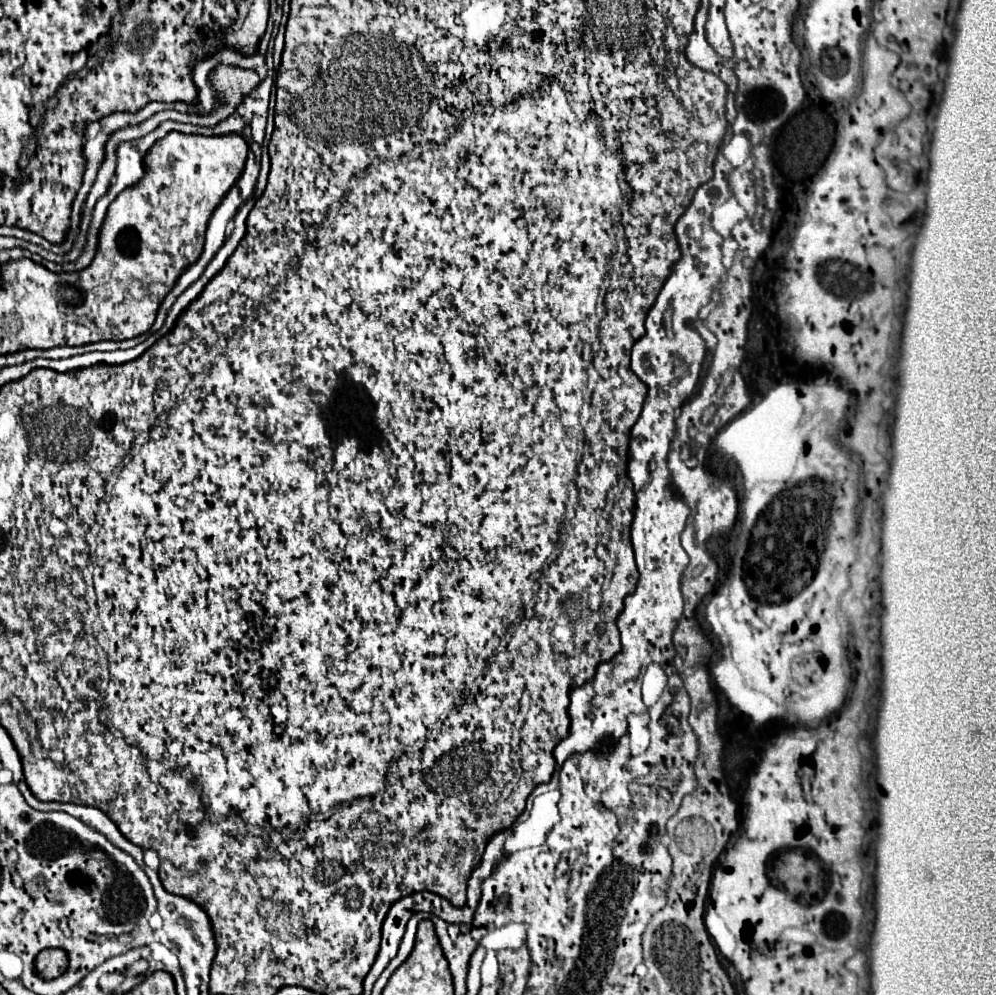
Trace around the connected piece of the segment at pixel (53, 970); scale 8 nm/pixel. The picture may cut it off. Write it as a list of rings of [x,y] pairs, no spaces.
[[[44,949],[36,955],[34,969],[42,979],[56,979],[68,969],[68,953],[64,949]]]

